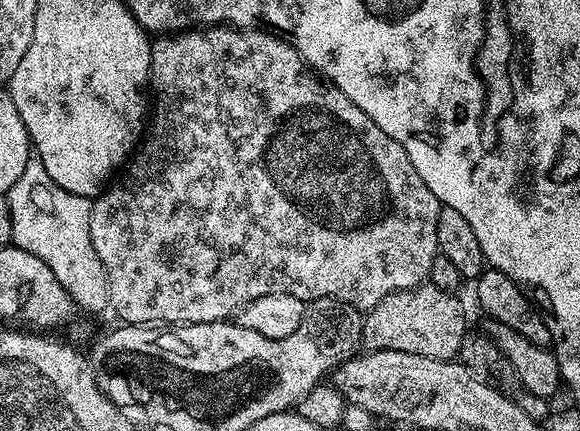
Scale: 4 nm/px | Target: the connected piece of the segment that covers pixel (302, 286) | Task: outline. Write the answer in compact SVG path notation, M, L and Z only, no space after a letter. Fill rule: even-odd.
M202 26L196 30L158 35L152 41L152 45L151 119L148 121L147 131L144 133L139 147L128 161L127 167L102 191L100 196L92 201L89 209L91 246L105 271L107 290L109 291L109 308L121 319L118 321L129 326L176 326L178 324L198 324L199 322L219 322L236 317L242 308L255 302L255 298L267 298L269 294L291 294L306 302L319 298L331 298L349 304L358 310L368 310L374 308L380 300L387 298L392 292L417 288L420 284L428 281L431 262L435 262L435 258L439 254L437 251L437 227L443 206L435 198L435 194L431 194L431 190L427 190L427 182L423 182L423 178L419 178L419 170L415 170L415 166L411 166L411 158L407 158L407 150L403 150L403 146L399 146L399 142L395 138L383 134L383 130L379 130L379 126L375 126L375 122L371 122L371 118L367 118L367 114L363 114L363 110L359 110L359 106L355 106L351 102L351 98L347 98L347 94L334 88L320 75L314 74L304 58L293 49L288 40L272 31L258 30L257 28Z

